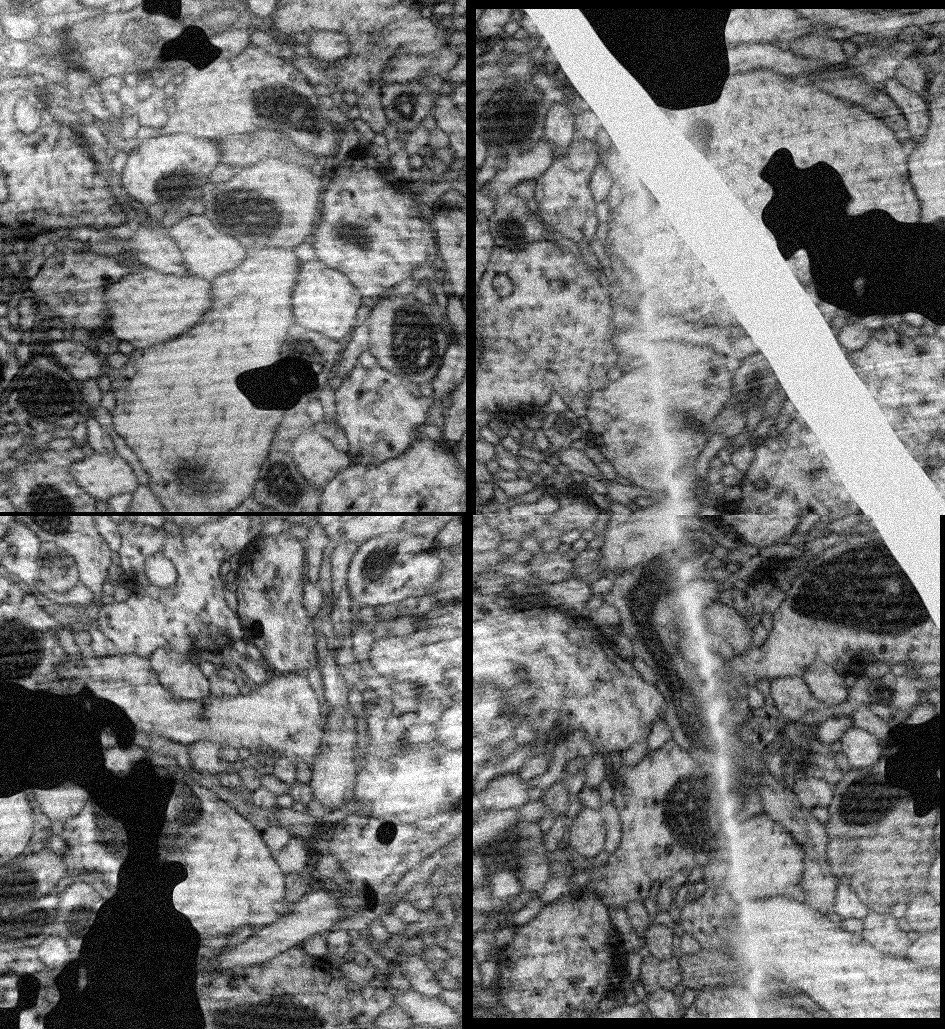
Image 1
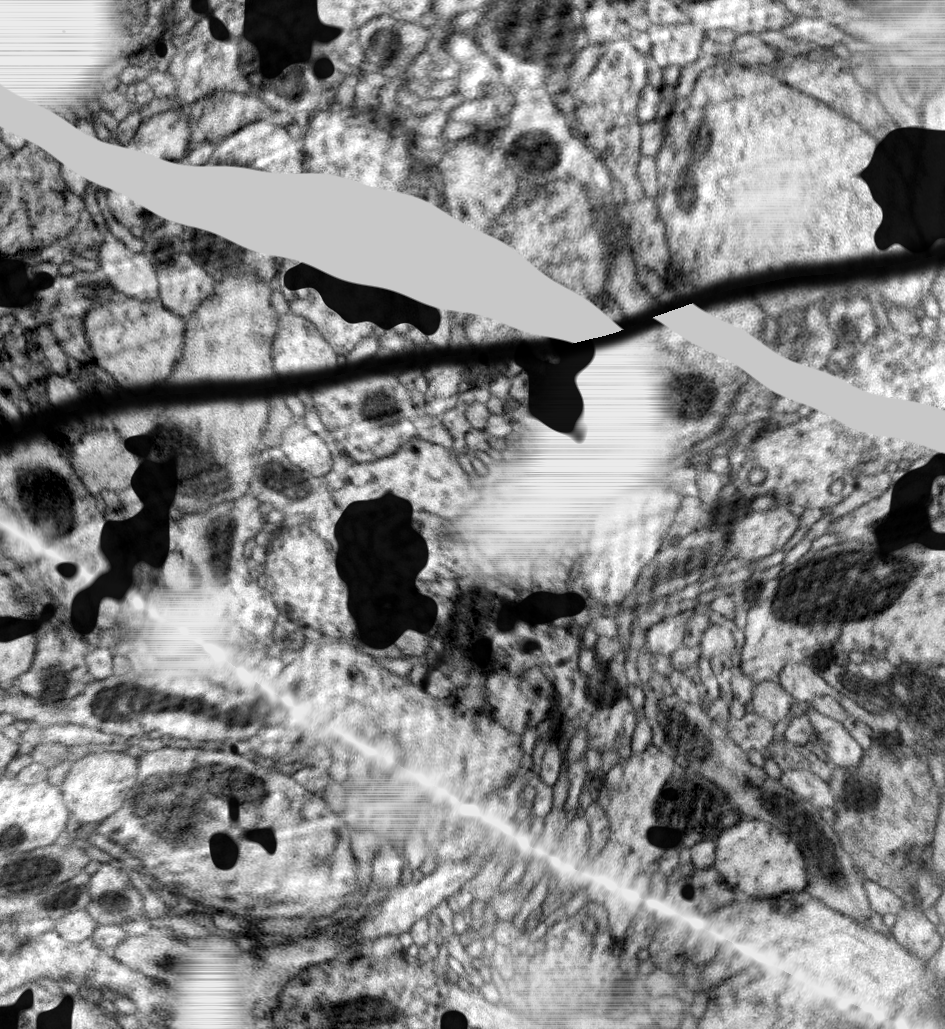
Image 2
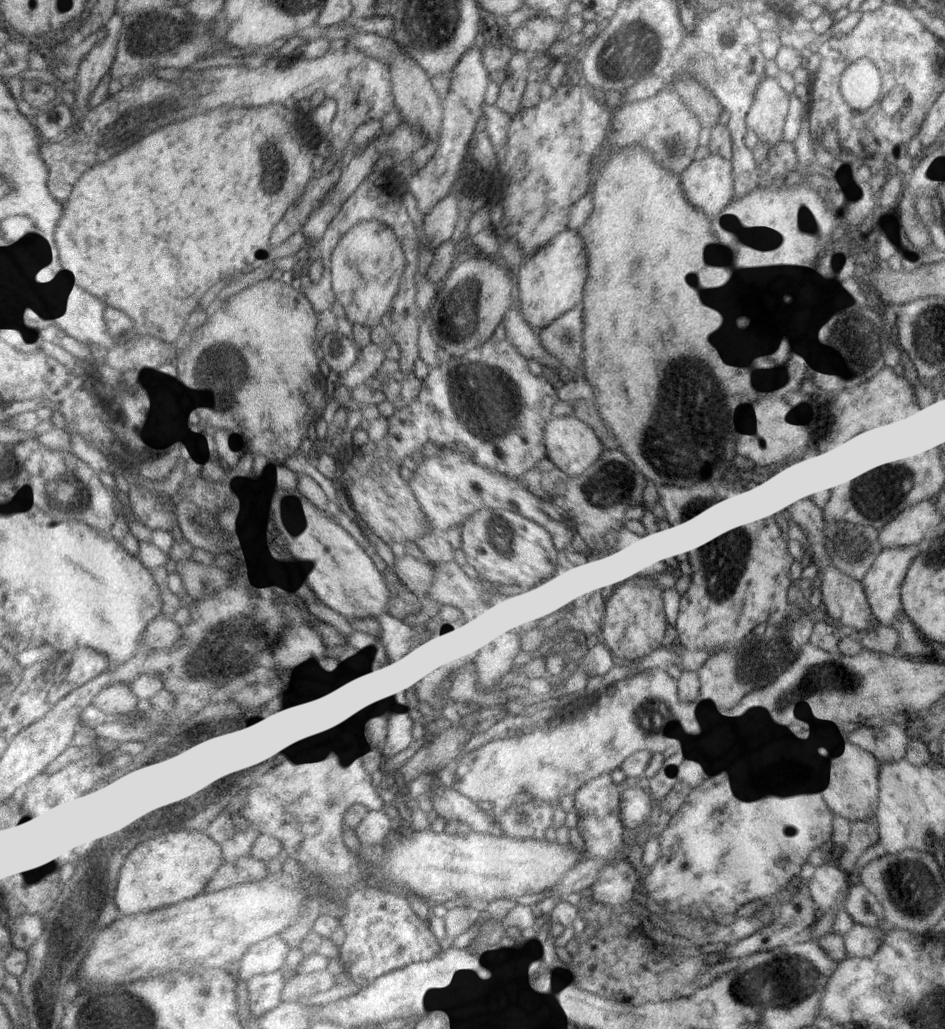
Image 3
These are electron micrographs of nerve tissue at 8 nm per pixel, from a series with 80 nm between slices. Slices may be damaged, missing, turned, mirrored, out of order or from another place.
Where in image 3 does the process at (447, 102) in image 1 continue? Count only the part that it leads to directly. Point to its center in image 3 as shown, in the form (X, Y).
(462, 106)

